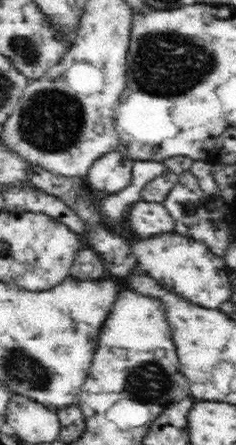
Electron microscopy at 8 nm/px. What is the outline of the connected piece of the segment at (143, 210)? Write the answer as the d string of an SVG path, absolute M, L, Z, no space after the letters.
M139 201L130 211L130 225L136 235L154 237L172 233L176 229L176 220L170 216L163 203Z

